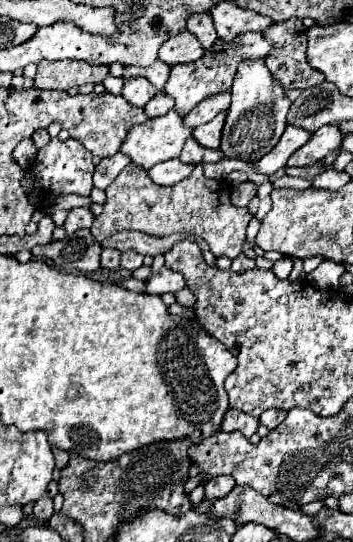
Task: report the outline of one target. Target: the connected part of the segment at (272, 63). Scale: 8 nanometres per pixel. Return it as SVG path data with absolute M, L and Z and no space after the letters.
M293 18L293 20L285 20L285 22L273 22L265 32L263 36L273 44L273 54L269 54L265 58L265 64L267 68L273 72L273 76L287 88L299 88L299 90L305 90L305 88L311 88L311 86L317 86L325 80L325 76L317 70L313 70L309 64L307 64L307 58L305 58L305 48L307 48L307 36L305 36L305 26L303 26L303 20L301 18Z

